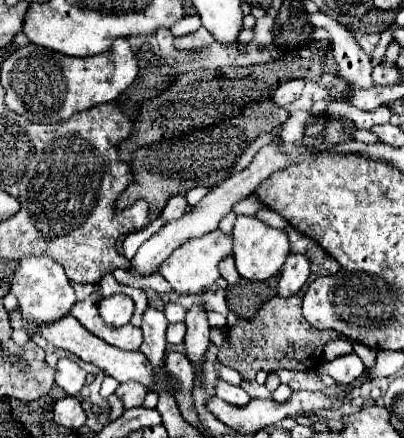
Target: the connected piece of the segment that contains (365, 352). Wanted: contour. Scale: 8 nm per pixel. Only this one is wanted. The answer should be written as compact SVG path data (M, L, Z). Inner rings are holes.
M353 343L353 349L355 349L355 353L361 357L361 361L363 361L363 365L365 365L365 371L371 371L373 365L375 365L377 351L371 349L371 347L367 347L367 345L363 345L363 343Z

